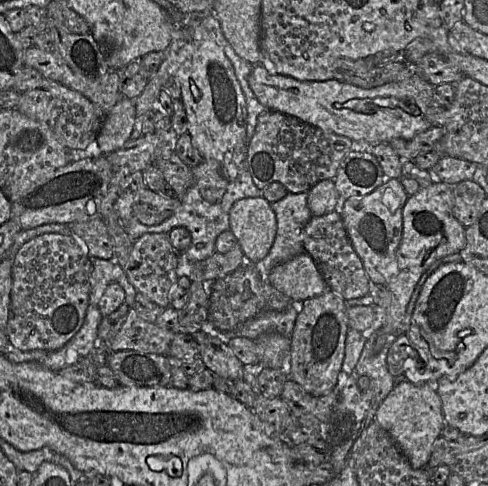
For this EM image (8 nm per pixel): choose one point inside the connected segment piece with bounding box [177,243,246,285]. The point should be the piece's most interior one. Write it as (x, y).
(218, 265)

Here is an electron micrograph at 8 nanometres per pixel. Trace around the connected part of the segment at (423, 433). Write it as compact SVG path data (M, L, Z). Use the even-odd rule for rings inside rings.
M407 380L395 384L377 409L375 419L393 439L414 469L426 467L433 444L441 436L442 428L445 426L441 399L435 392L435 385L415 385Z

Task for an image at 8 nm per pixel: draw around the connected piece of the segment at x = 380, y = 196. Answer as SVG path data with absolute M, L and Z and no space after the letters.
M385 179L385 183L370 194L362 198L342 200L340 207L335 210L341 214L349 240L361 259L370 282L387 287L395 273L396 253L403 233L403 208L408 197L399 179Z

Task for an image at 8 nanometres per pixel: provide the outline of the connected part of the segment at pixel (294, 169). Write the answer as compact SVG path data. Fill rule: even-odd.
M267 110L258 118L248 144L248 170L255 185L264 190L273 182L281 183L290 193L308 192L320 181L337 175L343 159L353 150L353 141L301 122L278 111Z

